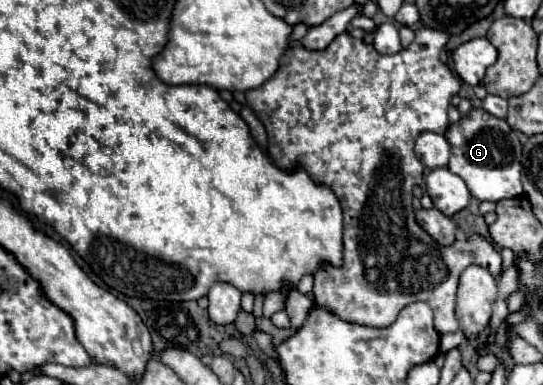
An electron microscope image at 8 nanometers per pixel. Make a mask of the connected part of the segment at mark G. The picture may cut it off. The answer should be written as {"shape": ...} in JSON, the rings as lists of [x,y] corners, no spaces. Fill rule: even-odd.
{"shape":[[[470,109],[458,123],[452,123],[444,133],[450,145],[448,169],[464,179],[472,197],[478,201],[498,203],[522,195],[520,157],[522,145],[518,133],[504,121],[484,109]]]}

